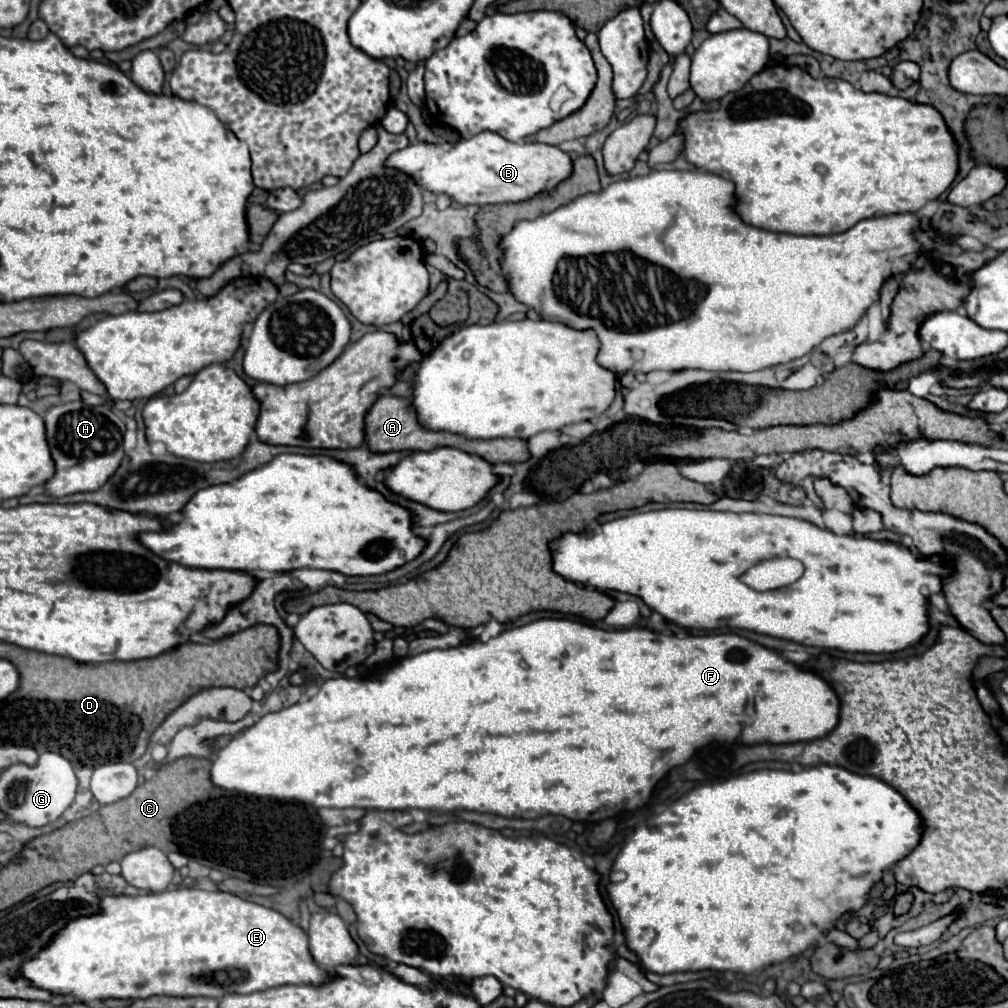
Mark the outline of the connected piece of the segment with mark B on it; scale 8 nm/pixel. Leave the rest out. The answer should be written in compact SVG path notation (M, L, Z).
M484 131L456 145L450 145L450 143L408 145L406 149L392 153L386 165L396 167L404 171L406 175L414 177L422 189L450 195L460 205L490 205L490 203L494 205L494 203L504 203L504 201L528 201L528 197L536 197L536 193L544 193L544 189L556 189L556 185L560 185L560 181L566 181L568 173L572 173L572 155L554 145L512 143L492 131Z

